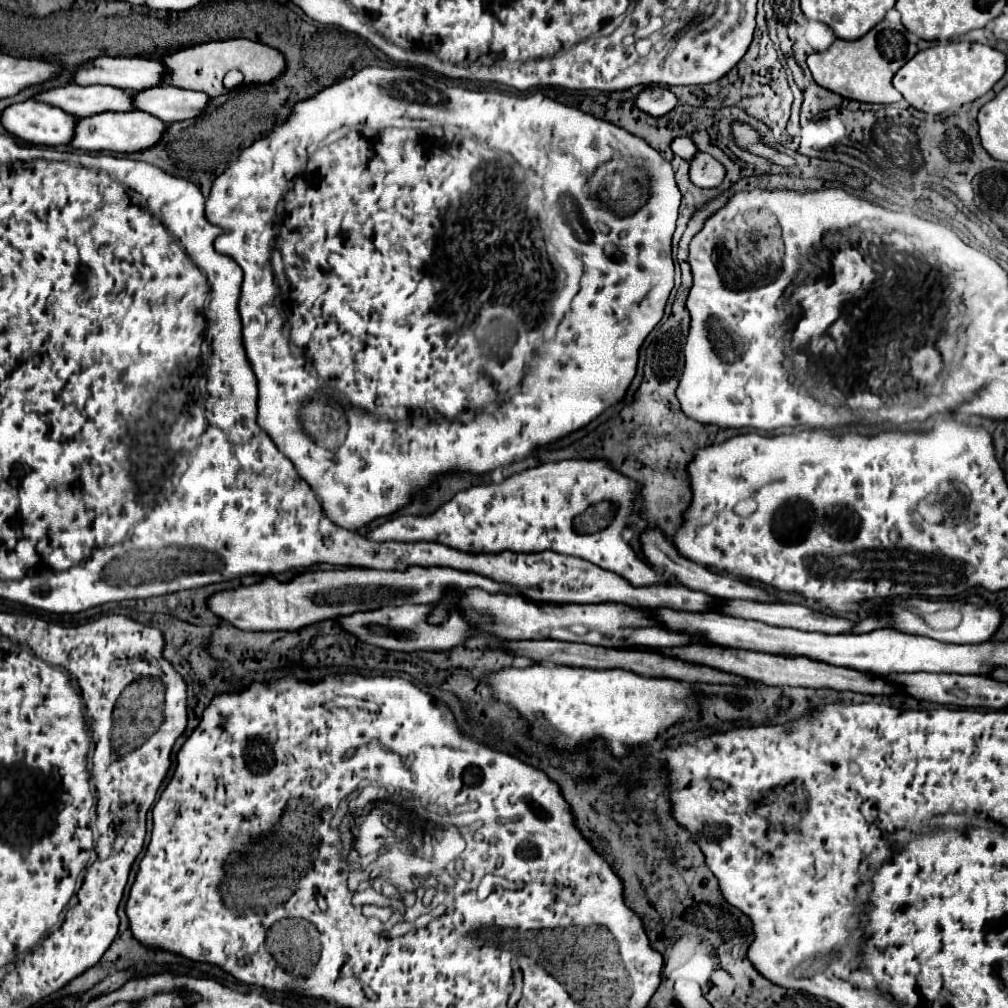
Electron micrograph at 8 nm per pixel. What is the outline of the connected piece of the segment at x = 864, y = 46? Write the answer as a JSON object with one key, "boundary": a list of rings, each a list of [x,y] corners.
{"boundary":[[[881,20],[875,28],[871,28],[859,40],[837,38],[827,50],[811,54],[807,58],[807,66],[813,74],[813,80],[835,94],[841,94],[845,98],[859,100],[859,102],[891,104],[903,98],[893,88],[891,78],[915,54],[917,54],[917,36],[907,32],[903,24]]]}

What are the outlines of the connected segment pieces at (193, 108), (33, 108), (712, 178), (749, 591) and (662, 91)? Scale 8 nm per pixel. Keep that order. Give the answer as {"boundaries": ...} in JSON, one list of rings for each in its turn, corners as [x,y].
{"boundaries":[[[[155,86],[133,92],[131,102],[135,110],[153,114],[163,122],[175,122],[197,116],[203,110],[203,104],[209,102],[209,98],[203,92],[173,86]]],[[[35,100],[11,104],[1,112],[3,128],[27,144],[57,146],[73,138],[75,116]]],[[[699,152],[689,162],[689,178],[699,188],[715,188],[721,184],[725,168],[709,154]]],[[[649,528],[641,534],[641,542],[643,542],[643,552],[647,556],[647,560],[657,566],[659,570],[663,570],[667,576],[673,576],[677,582],[681,582],[683,586],[691,588],[691,590],[699,590],[699,592],[705,592],[705,594],[711,594],[715,598],[725,598],[725,600],[753,600],[753,602],[779,602],[779,598],[775,594],[769,594],[767,590],[763,588],[757,588],[757,586],[751,586],[743,580],[737,580],[737,578],[729,578],[729,576],[723,576],[723,574],[713,574],[709,572],[707,568],[683,558],[673,546],[669,546],[669,542],[665,540],[665,536],[655,530],[655,528]]],[[[649,86],[639,92],[635,98],[635,106],[651,116],[663,116],[677,104],[677,98],[671,90],[663,86]]]]}

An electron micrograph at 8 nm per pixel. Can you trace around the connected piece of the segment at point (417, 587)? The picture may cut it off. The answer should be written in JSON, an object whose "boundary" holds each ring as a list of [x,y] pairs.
{"boundary":[[[411,566],[407,574],[369,570],[369,568],[349,568],[349,570],[329,570],[315,574],[299,574],[287,584],[275,582],[275,578],[265,578],[263,582],[251,586],[239,586],[235,590],[225,590],[207,600],[209,608],[223,620],[231,622],[239,630],[299,630],[303,626],[335,618],[349,616],[361,610],[373,610],[379,606],[403,606],[403,604],[435,604],[443,594],[443,586],[455,584],[459,588],[479,586],[483,590],[505,590],[513,594],[513,588],[491,582],[489,578],[475,574],[461,574],[457,570],[423,570],[421,566]]]}

